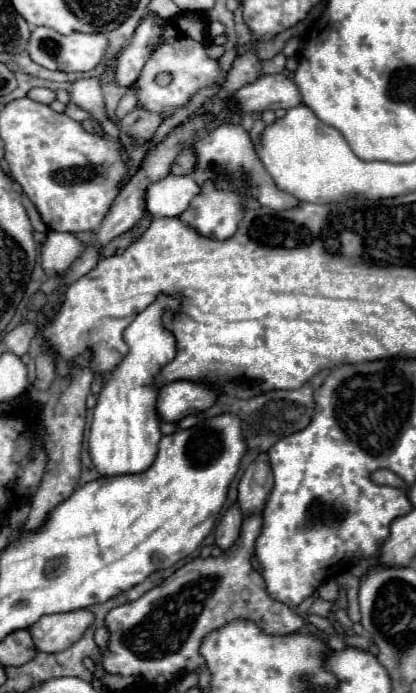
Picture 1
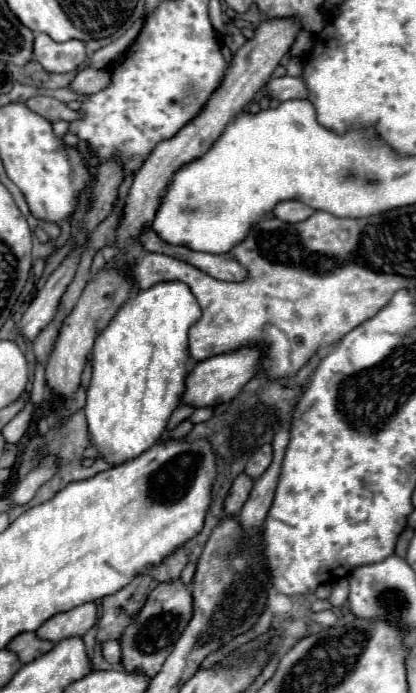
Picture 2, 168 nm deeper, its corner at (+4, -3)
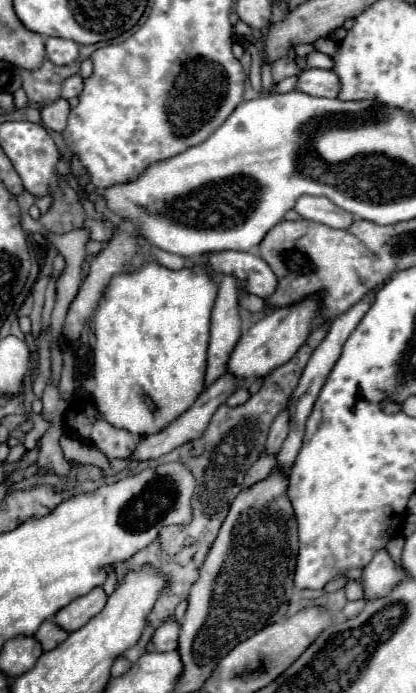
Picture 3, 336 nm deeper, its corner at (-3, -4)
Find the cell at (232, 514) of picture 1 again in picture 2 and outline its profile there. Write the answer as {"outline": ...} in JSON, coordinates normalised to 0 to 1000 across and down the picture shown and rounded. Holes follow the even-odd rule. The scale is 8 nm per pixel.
{"outline":[[[579,683],[579,685],[560,694],[560,703],[555,703],[550,714],[546,714],[541,740],[546,740],[546,743],[570,743],[575,734],[584,732],[584,726],[594,723],[603,706],[608,706],[608,691],[603,691],[594,683]]]}

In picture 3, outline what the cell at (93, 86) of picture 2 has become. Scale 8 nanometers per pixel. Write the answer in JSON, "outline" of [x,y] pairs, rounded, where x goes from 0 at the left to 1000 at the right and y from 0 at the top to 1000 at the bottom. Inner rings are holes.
{"outline":[[[192,107],[168,110],[168,113],[154,115],[154,121],[149,121],[149,141],[159,141],[159,144],[183,141],[183,139],[197,133],[197,127],[202,127],[202,113],[197,113]]]}

